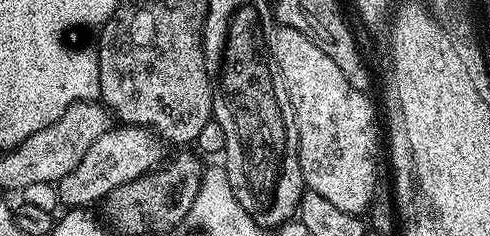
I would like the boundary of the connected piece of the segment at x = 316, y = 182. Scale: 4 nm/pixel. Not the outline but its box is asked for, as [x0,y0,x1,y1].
[264,25,382,215]

